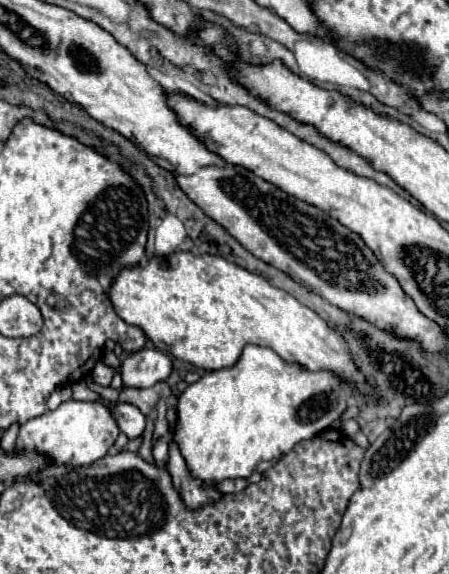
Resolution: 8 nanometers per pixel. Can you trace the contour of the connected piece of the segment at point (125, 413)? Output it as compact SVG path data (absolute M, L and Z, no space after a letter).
M115 402L115 408L111 410L119 430L123 430L129 438L139 438L145 430L145 416L141 414L141 410L133 404L123 404L123 402Z

